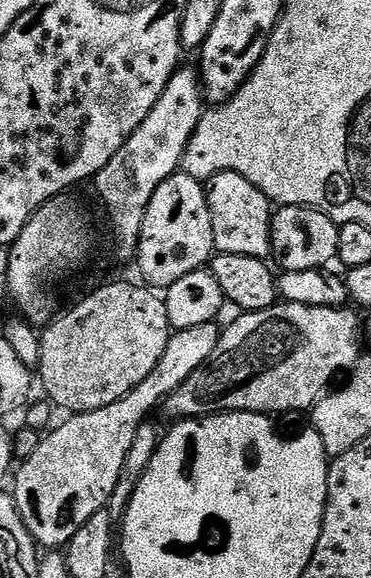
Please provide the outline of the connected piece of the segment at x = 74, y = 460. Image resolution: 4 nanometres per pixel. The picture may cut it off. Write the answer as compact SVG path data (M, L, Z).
M215 321L177 330L169 337L162 360L122 400L106 408L73 413L52 435L41 441L37 451L19 463L16 474L16 511L40 548L64 548L95 513L105 509L118 484L119 473L134 443L138 428L149 421L148 413L159 407L218 348L222 330Z

